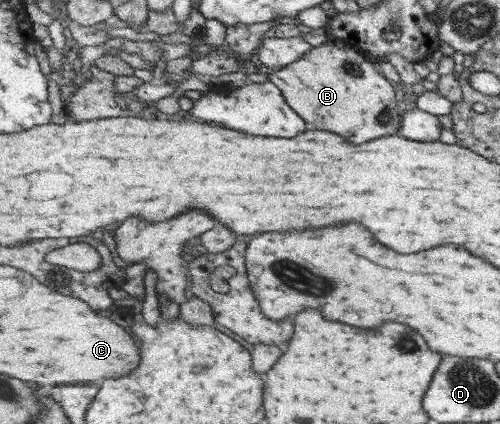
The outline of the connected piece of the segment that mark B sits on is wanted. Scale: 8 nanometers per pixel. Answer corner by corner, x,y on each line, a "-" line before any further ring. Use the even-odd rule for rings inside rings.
329,37
328,41
313,48
297,62
287,65
282,70
274,70
274,73
268,76
268,80
282,89
287,102
295,112
299,113
299,116
303,117
303,120
306,120
309,128
335,132
343,136
349,144
357,146
385,136
399,135
399,130
402,128
403,112
397,108
394,83
381,71
375,70
372,58
369,58
365,52
342,42
339,43
333,38

